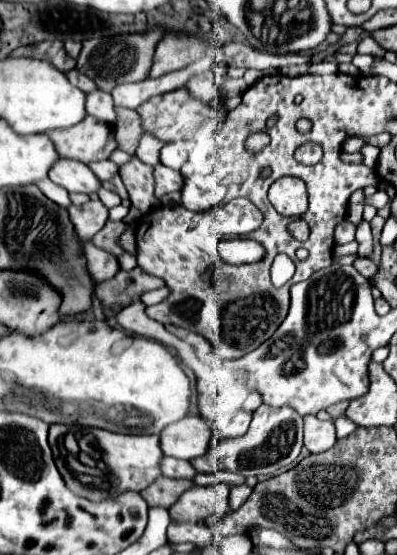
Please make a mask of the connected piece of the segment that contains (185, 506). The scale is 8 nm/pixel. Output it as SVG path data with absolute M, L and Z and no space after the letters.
M224 483L188 489L174 503L174 509L170 509L170 517L182 523L198 523L198 521L204 523L210 515L226 517L228 513L230 513L228 485Z

